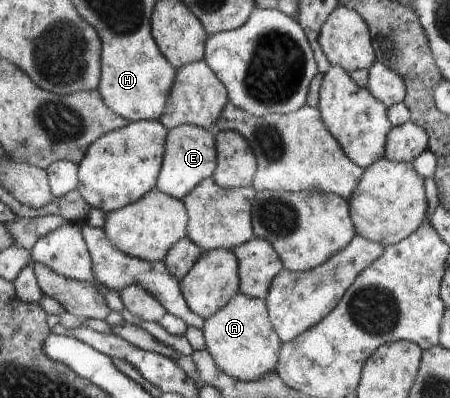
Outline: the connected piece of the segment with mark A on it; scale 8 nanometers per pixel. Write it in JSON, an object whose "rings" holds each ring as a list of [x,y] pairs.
{"rings":[[[244,293],[235,294],[222,310],[205,319],[205,322],[206,350],[224,372],[248,382],[275,372],[283,342],[276,332],[264,299],[252,298]]]}

